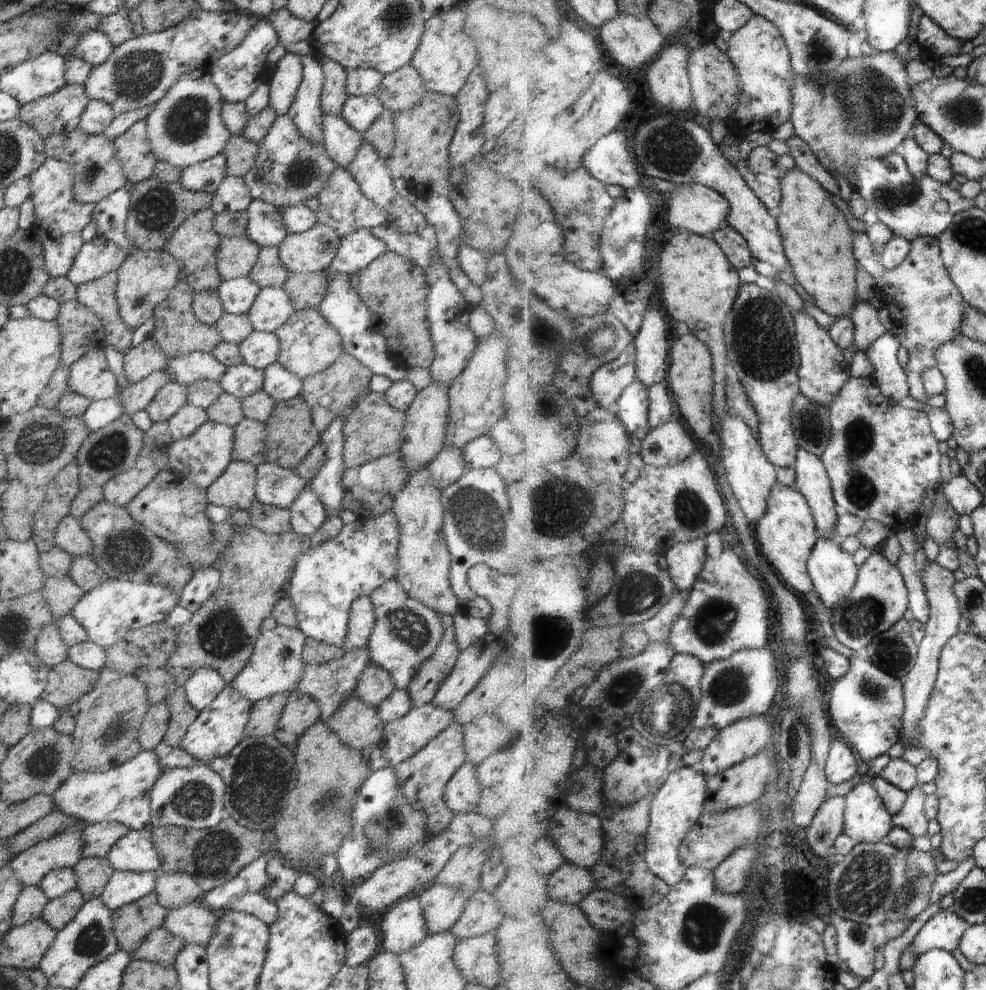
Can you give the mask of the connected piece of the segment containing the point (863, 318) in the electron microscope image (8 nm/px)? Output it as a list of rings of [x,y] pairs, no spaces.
[[[868,301],[857,304],[852,320],[856,324],[855,349],[866,354],[876,344],[876,340],[880,340],[888,332],[882,320],[878,318],[878,310]]]

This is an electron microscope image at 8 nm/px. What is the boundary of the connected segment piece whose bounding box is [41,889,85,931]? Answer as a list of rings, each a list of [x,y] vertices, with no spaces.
[[[72,889],[58,898],[49,899],[45,904],[41,919],[55,931],[59,931],[76,916],[84,903],[83,894],[78,889]]]

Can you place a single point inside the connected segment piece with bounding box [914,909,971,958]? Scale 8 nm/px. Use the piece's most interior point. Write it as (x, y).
(946, 930)

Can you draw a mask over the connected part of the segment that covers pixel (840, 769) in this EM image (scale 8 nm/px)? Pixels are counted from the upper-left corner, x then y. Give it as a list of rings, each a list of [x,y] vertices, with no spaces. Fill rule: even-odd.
[[[834,740],[827,762],[828,778],[832,786],[852,781],[852,778],[864,770],[856,751],[844,740]]]

